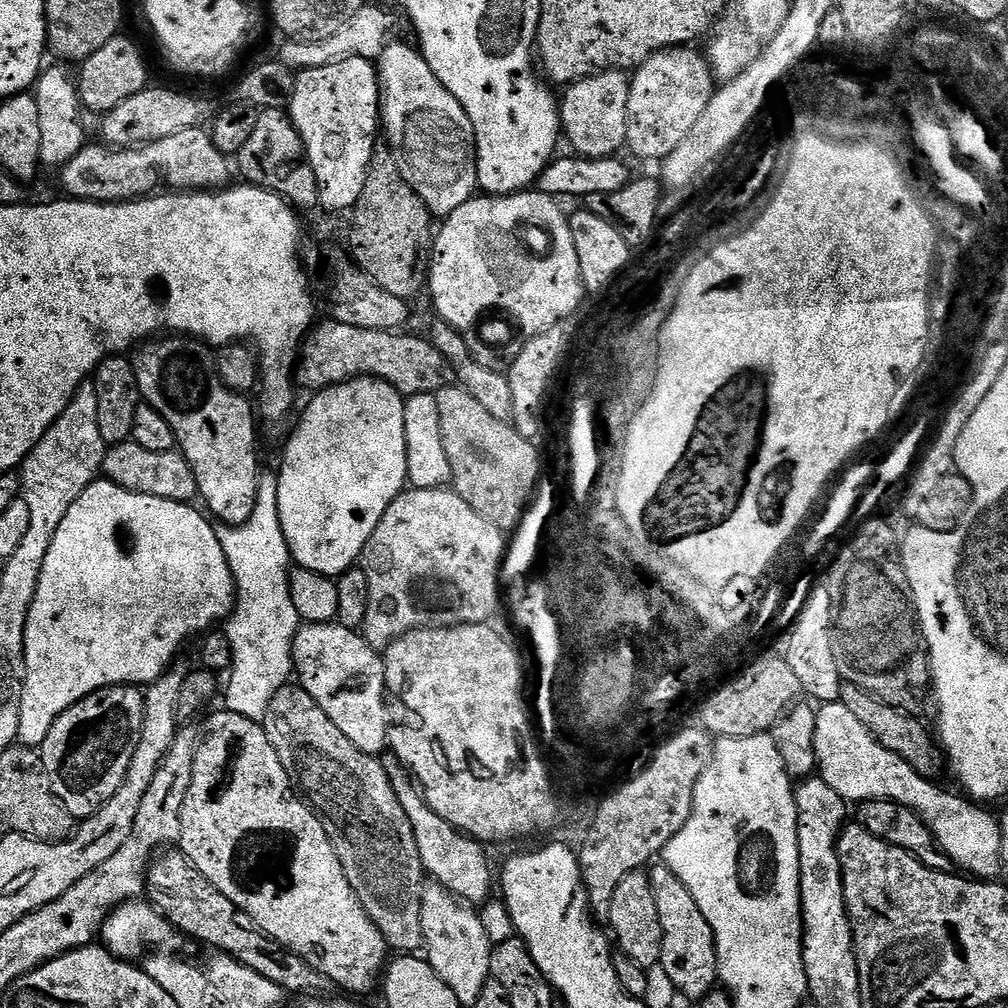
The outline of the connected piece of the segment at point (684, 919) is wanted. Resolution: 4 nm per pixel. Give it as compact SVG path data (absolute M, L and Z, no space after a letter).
M656 862L651 865L652 889L654 902L658 905L658 914L662 922L662 954L660 962L674 982L677 993L693 1002L699 1002L707 992L711 992L718 984L716 970L716 939L710 930L710 922L706 922L706 914L698 910L698 902L694 902L694 894L682 886L678 874L674 874L668 865Z

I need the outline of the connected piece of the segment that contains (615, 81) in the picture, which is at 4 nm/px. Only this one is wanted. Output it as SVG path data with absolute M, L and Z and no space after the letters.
M597 70L591 76L575 80L563 89L564 97L559 97L560 127L563 139L577 156L587 156L588 159L616 156L619 148L623 149L628 143L626 138L626 122L628 121L628 85L630 76L624 70Z

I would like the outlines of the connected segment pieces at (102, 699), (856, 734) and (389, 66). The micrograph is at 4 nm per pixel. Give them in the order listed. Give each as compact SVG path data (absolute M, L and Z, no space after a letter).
M113 684L110 688L99 688L82 698L74 706L70 706L50 726L50 734L46 734L44 743L38 751L46 766L46 775L50 778L50 786L54 794L66 806L66 810L77 821L87 820L101 808L122 786L132 765L134 750L138 750L138 738L142 734L144 721L144 692L131 684Z
M826 704L817 711L814 750L819 779L825 780L833 790L838 790L844 801L859 801L860 792L868 792L864 794L869 800L893 800L902 806L913 808L922 822L926 822L938 847L948 855L949 861L955 867L956 864L960 867L957 869L963 870L969 877L985 882L995 881L999 877L996 876L1002 867L999 819L984 809L987 807L963 795L960 797L952 792L943 792L936 785L939 783L918 775L914 766L879 744L870 730L866 730L864 723L850 714L845 704Z
M385 44L379 59L375 61L376 77L380 83L380 123L382 136L394 158L398 162L398 170L402 170L402 178L410 182L410 186L426 202L428 211L433 217L449 216L462 202L477 195L476 182L476 135L474 126L462 110L458 98L434 78L434 70L426 62L426 58L415 47L408 44Z

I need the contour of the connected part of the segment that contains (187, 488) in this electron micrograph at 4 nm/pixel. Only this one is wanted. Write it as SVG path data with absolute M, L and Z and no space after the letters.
M134 443L114 444L105 451L103 475L118 486L138 494L150 494L154 498L166 498L183 504L195 501L196 479L194 470L183 452L173 450L166 454L154 454L154 450L145 450Z

